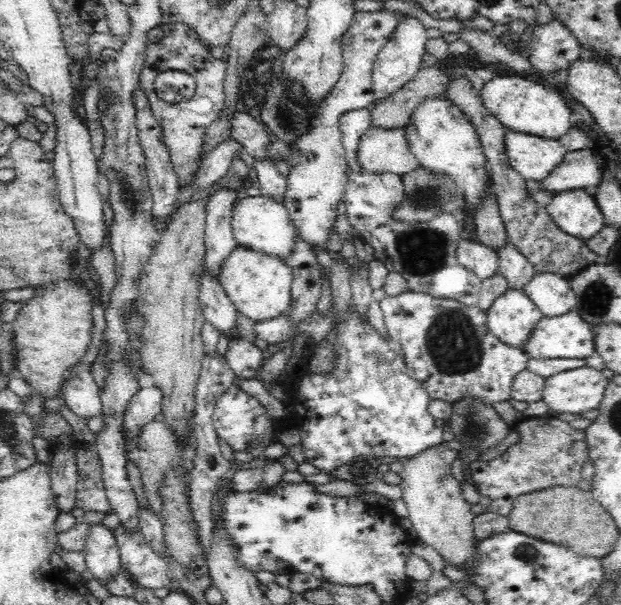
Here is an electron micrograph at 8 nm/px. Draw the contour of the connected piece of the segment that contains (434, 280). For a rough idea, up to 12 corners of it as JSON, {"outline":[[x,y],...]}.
{"outline":[[368,108],[339,119],[351,169],[347,218],[408,290],[476,306],[482,280],[462,267],[462,222],[391,218],[401,175],[357,160]]}

